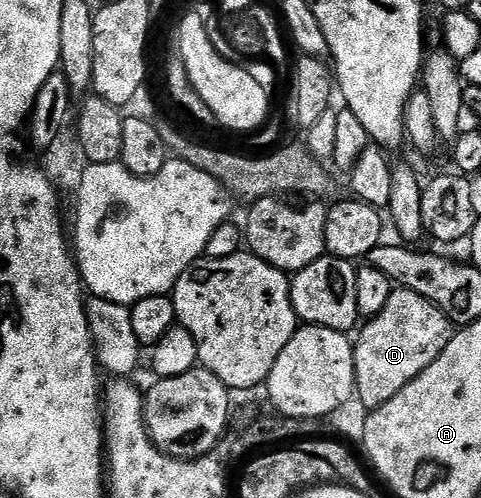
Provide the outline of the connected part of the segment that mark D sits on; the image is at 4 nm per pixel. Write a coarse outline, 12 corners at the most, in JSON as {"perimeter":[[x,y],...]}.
{"perimeter":[[394,289],[353,342],[355,397],[378,410],[447,348],[451,323]]}

